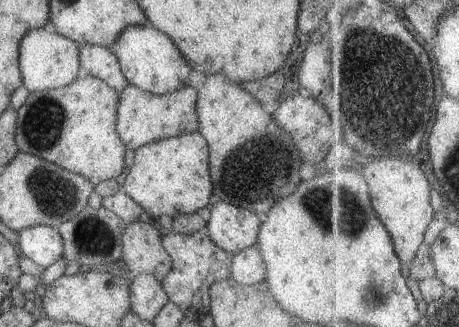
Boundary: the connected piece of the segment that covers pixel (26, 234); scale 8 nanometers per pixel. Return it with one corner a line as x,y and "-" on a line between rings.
33,225
17,232
16,250
39,266
49,266
62,256
62,240
53,226

